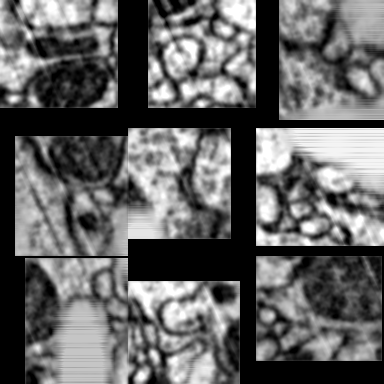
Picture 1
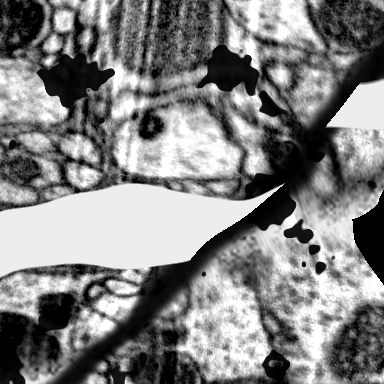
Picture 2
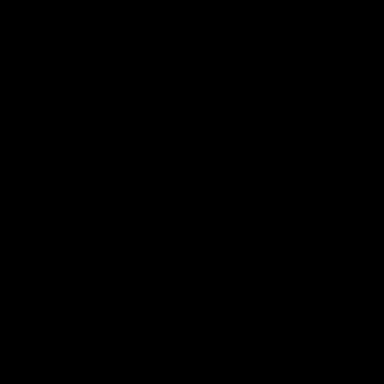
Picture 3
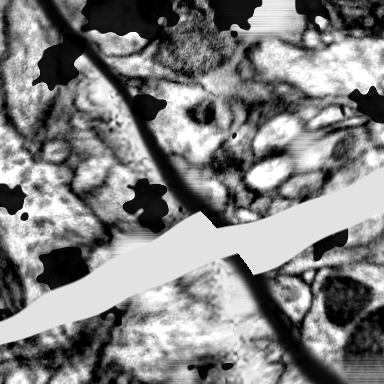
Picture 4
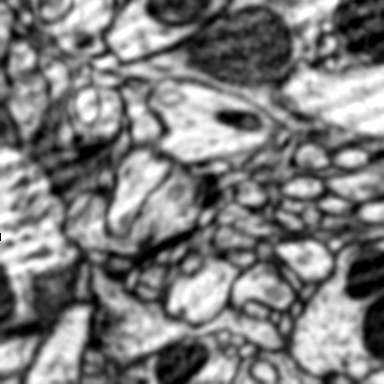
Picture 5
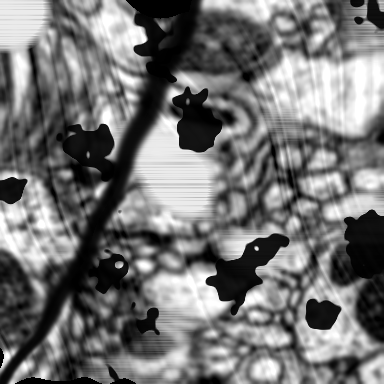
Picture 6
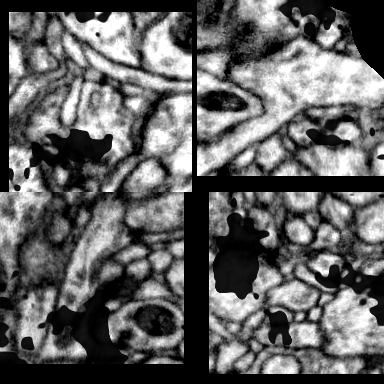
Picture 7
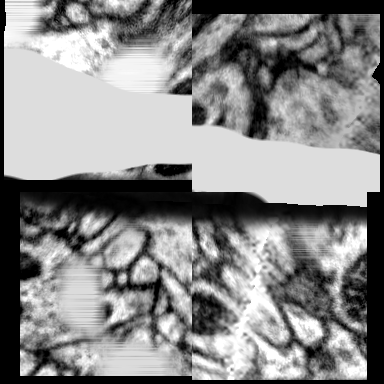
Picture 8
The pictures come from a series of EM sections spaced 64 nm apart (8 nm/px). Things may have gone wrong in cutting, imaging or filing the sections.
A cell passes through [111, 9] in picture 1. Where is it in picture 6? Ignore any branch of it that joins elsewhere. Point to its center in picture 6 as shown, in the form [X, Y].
[268, 294]

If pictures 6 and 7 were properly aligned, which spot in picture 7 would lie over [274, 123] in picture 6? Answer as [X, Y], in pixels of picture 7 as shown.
[290, 105]

